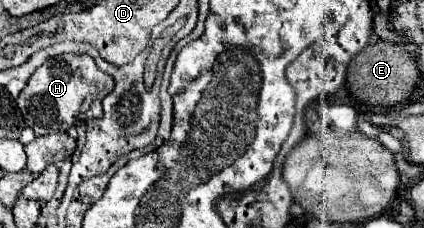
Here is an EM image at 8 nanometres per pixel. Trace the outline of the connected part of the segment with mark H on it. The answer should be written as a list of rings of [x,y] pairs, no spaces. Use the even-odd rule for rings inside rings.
[[[60,55],[48,59],[30,77],[28,85],[18,97],[18,107],[26,125],[36,135],[48,135],[54,131],[68,131],[72,125],[86,119],[102,117],[102,99],[114,89],[110,75],[102,73],[90,55]]]

